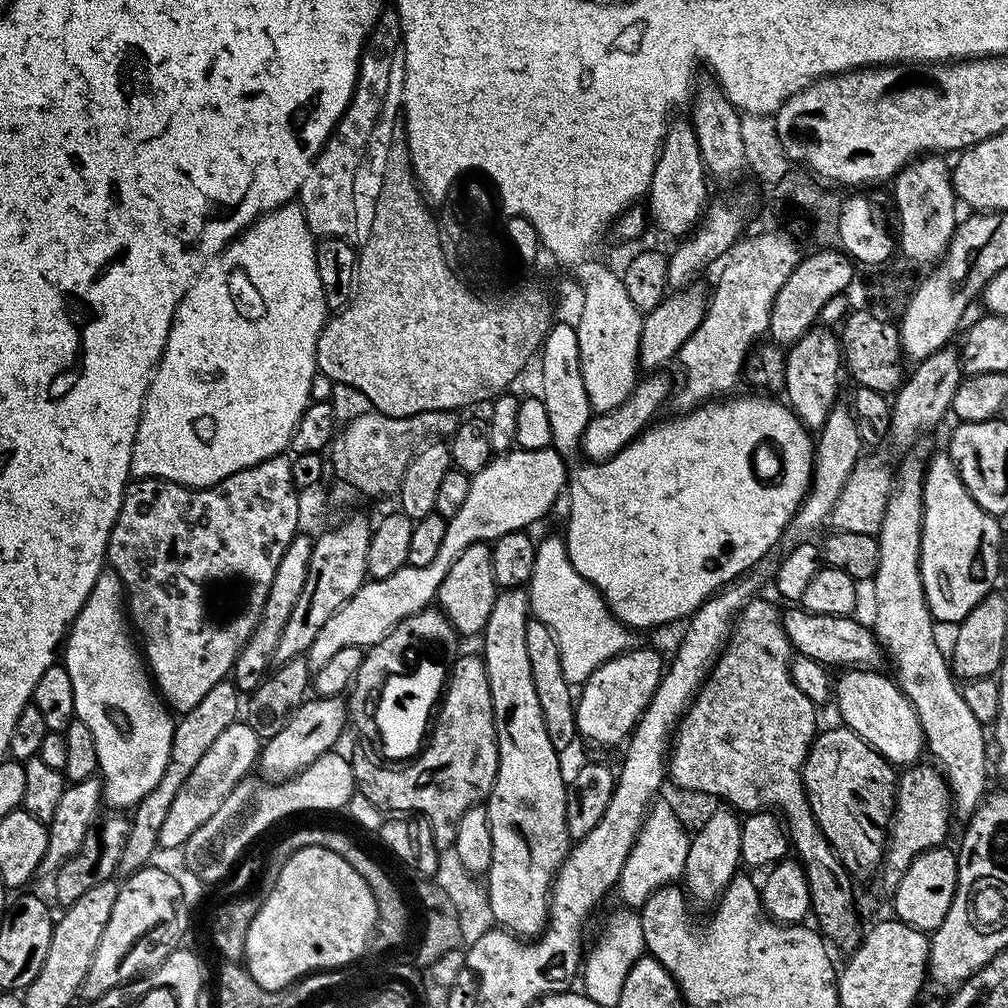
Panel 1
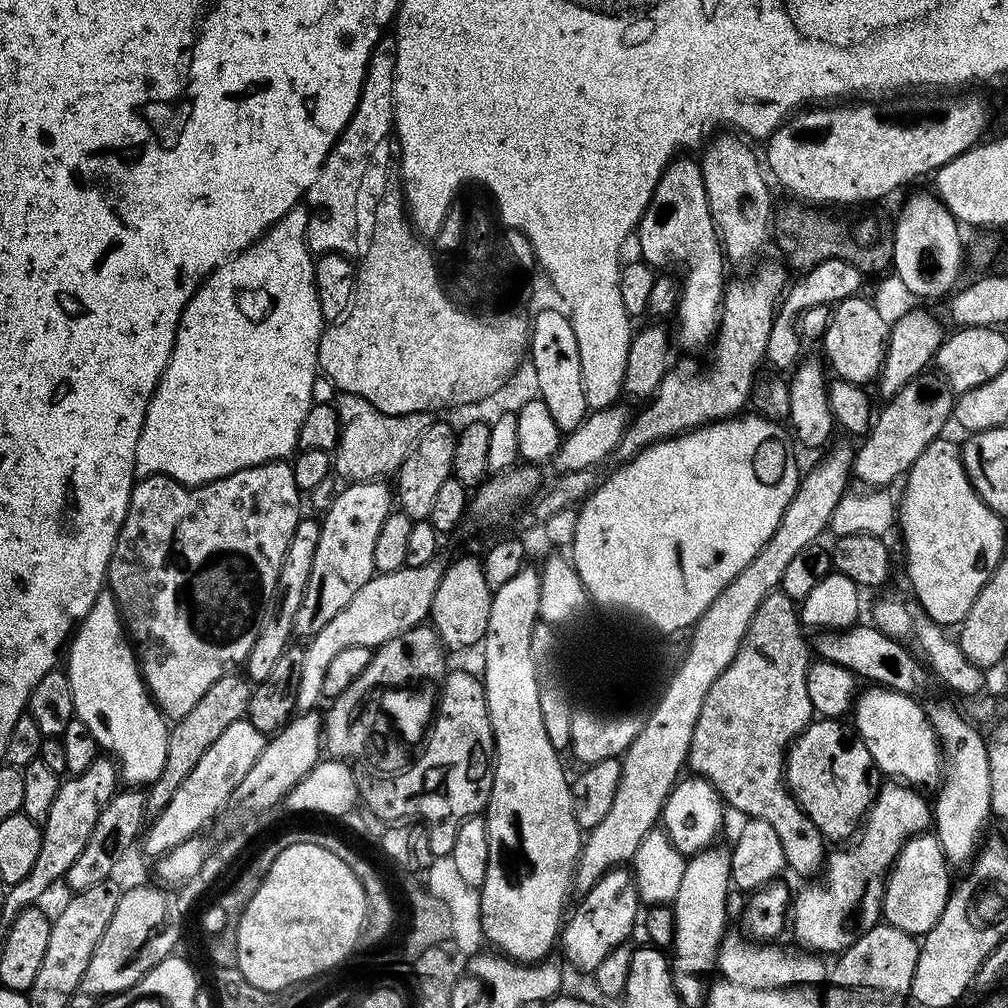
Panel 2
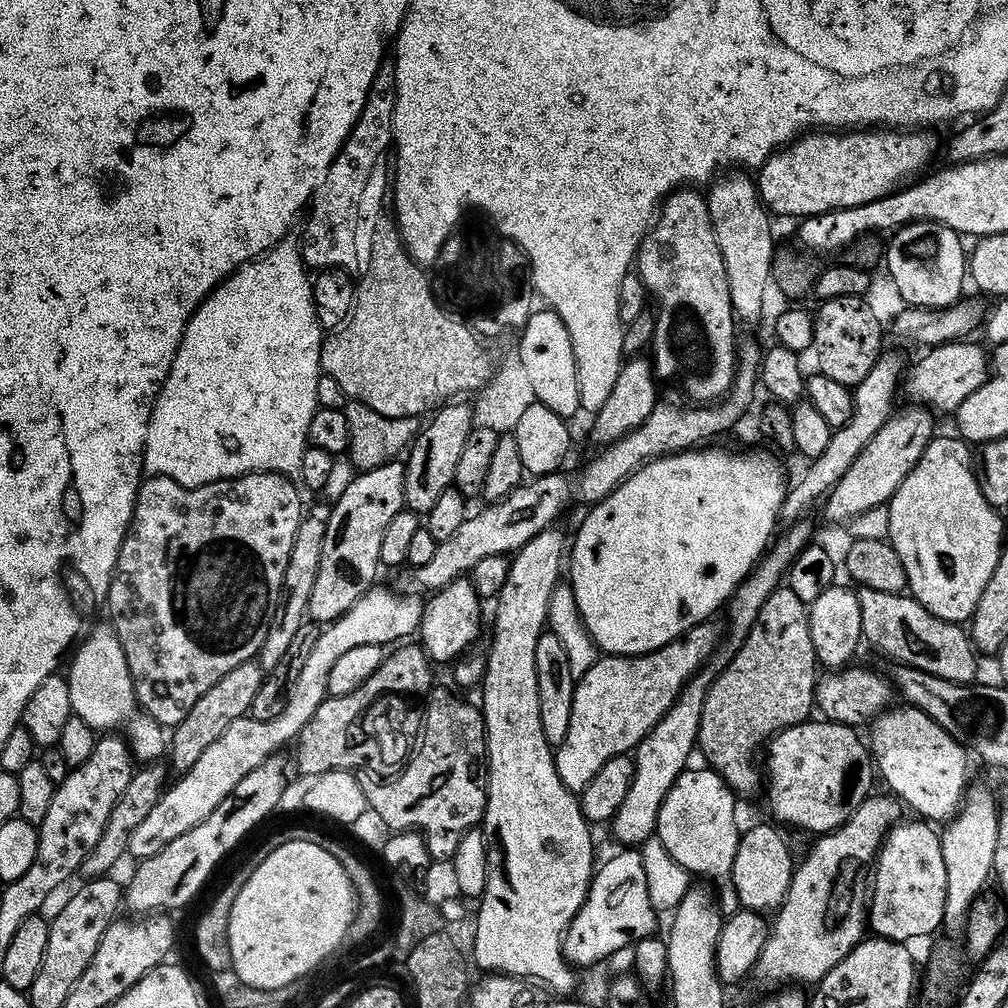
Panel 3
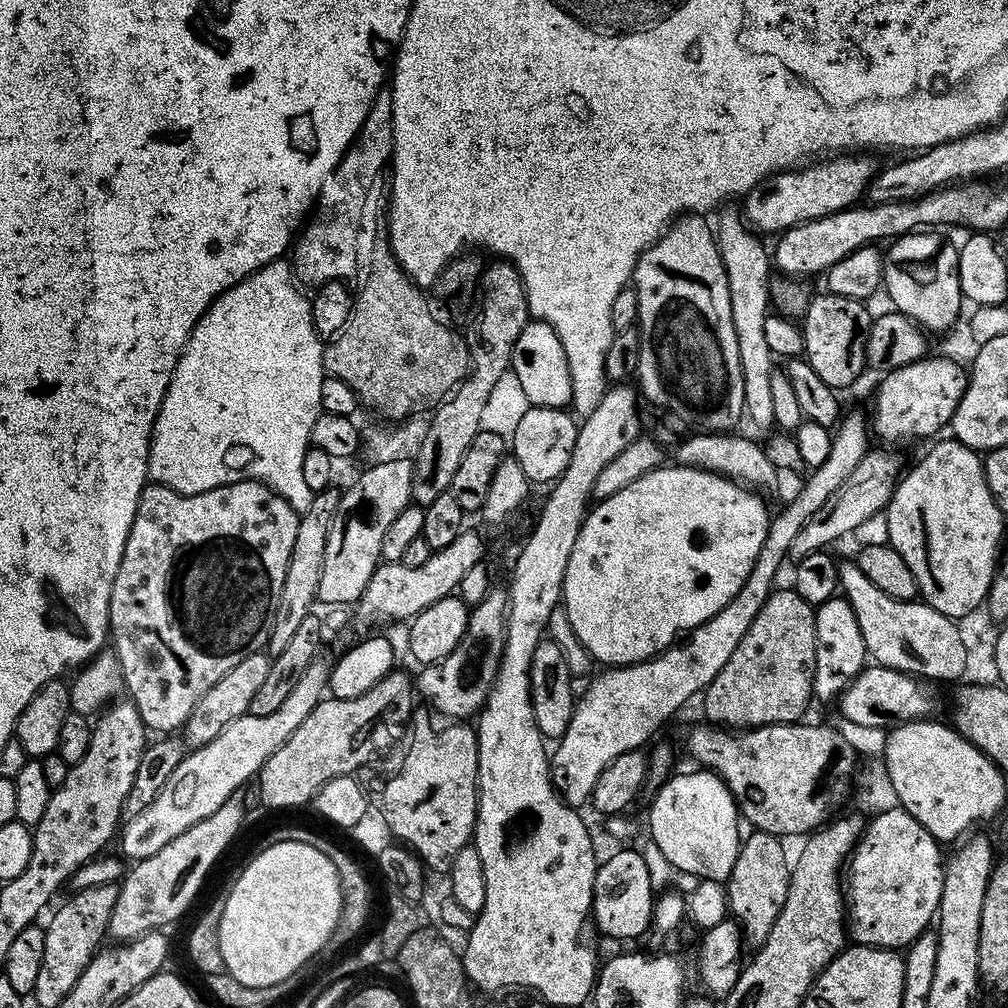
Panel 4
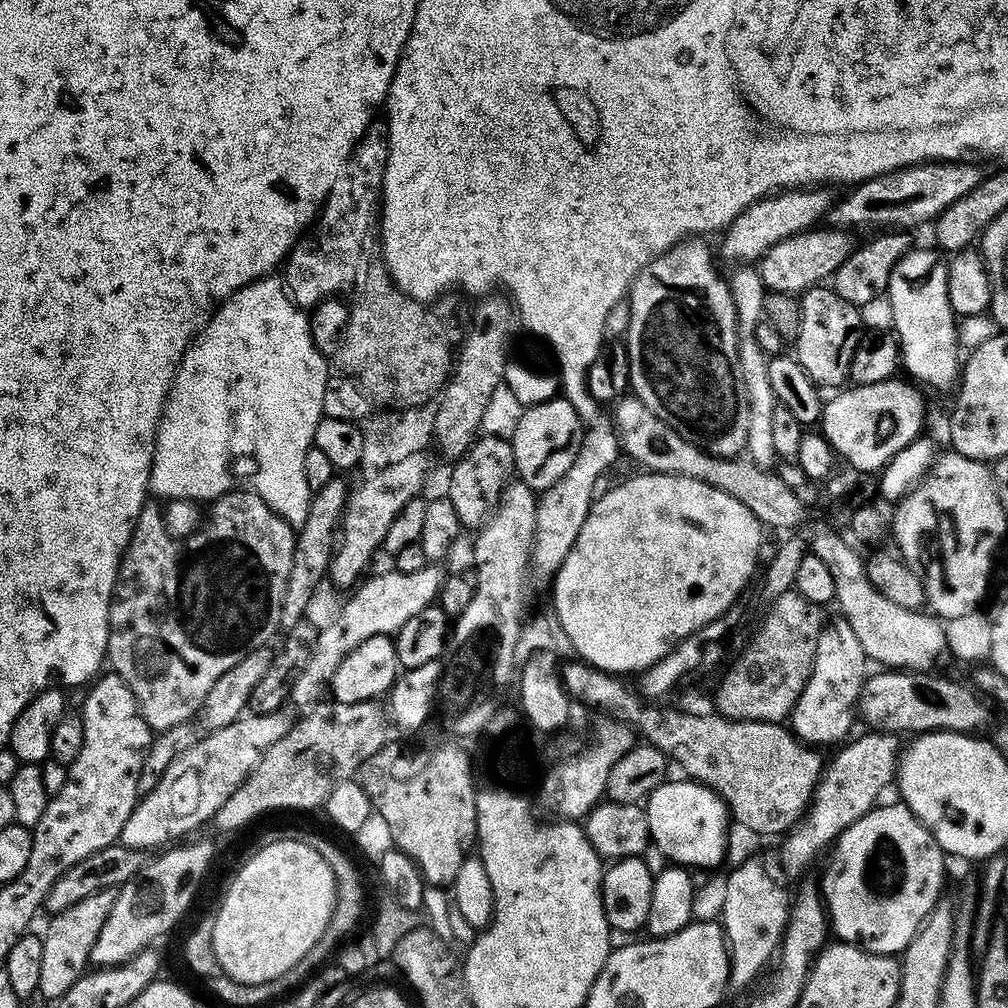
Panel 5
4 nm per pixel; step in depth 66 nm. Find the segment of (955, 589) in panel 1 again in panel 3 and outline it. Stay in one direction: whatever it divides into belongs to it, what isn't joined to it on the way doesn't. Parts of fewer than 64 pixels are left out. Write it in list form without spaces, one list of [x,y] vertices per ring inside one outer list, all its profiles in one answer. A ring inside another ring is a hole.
[[[956,434],[940,435],[933,435],[914,470],[906,474],[902,486],[898,486],[888,501],[890,530],[887,541],[898,550],[898,558],[902,558],[902,566],[906,566],[907,591],[911,596],[930,610],[930,614],[963,625],[971,621],[978,598],[982,598],[982,590],[986,590],[986,582],[990,582],[990,574],[994,574],[994,566],[998,566],[1004,524],[1000,521],[1001,513],[990,507],[978,486],[974,452],[968,441]]]

